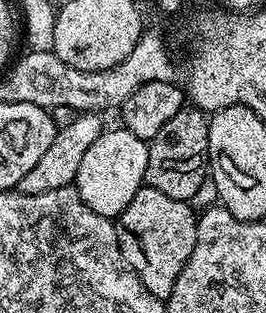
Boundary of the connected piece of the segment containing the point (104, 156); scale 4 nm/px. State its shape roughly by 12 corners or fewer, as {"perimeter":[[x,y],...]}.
{"perimeter":[[108,128],[85,151],[74,188],[118,218],[145,175],[148,142]]}

